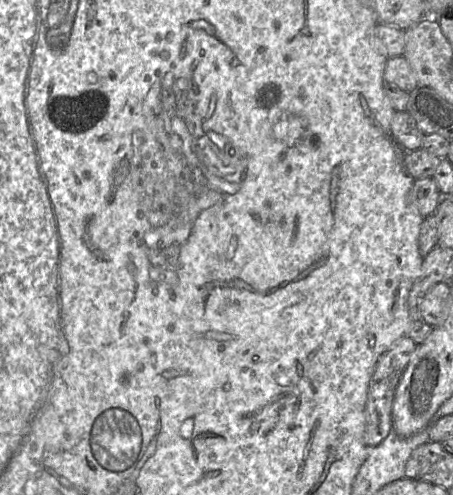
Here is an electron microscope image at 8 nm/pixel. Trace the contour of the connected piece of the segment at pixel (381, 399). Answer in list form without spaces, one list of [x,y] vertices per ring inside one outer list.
[[[408,335],[402,336],[382,353],[376,362],[374,373],[369,382],[365,405],[364,443],[368,447],[375,447],[380,444],[392,429],[392,408],[395,391],[416,346],[417,344]]]

